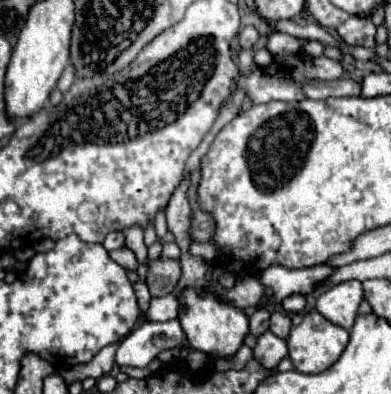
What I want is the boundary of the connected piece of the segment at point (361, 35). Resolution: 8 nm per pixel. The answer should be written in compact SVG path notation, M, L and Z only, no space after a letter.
M351 16L337 28L339 36L351 46L369 46L375 48L375 26L369 18Z

